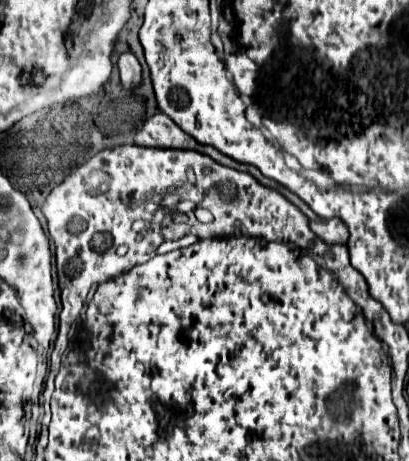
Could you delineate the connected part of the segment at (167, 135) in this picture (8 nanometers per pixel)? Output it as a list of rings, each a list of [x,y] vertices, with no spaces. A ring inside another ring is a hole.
[[[163,112],[153,114],[147,118],[143,128],[135,134],[135,144],[137,146],[149,146],[149,148],[187,148],[187,150],[197,150],[201,154],[211,156],[217,162],[219,152],[213,148],[203,148],[197,140],[191,140],[169,116]]]

